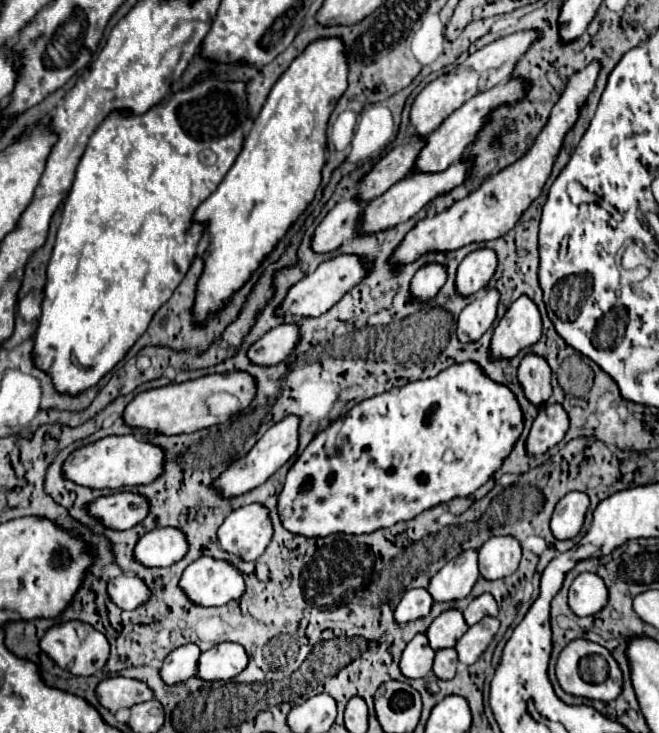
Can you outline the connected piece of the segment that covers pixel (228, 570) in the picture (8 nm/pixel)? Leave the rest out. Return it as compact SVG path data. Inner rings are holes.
M201 556L195 560L179 584L195 604L223 606L245 594L245 580L241 572L227 560Z

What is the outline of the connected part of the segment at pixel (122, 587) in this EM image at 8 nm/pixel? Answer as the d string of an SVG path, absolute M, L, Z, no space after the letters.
M117 576L109 582L109 596L111 600L123 610L135 610L149 602L151 590L149 586L137 576Z

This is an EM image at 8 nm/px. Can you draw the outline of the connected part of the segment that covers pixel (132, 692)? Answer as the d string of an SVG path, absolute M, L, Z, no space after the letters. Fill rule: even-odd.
M115 676L115 678L103 680L97 686L97 696L101 706L105 706L111 712L117 712L119 708L131 708L135 704L151 700L153 690L141 680Z

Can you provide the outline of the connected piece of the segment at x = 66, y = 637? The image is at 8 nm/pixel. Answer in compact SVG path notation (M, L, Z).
M79 620L49 628L45 632L43 640L41 640L41 648L63 670L69 670L75 676L91 676L91 674L101 672L103 666L107 664L107 658L109 658L109 642L107 642L107 638L101 632L93 630L89 624L83 624Z

